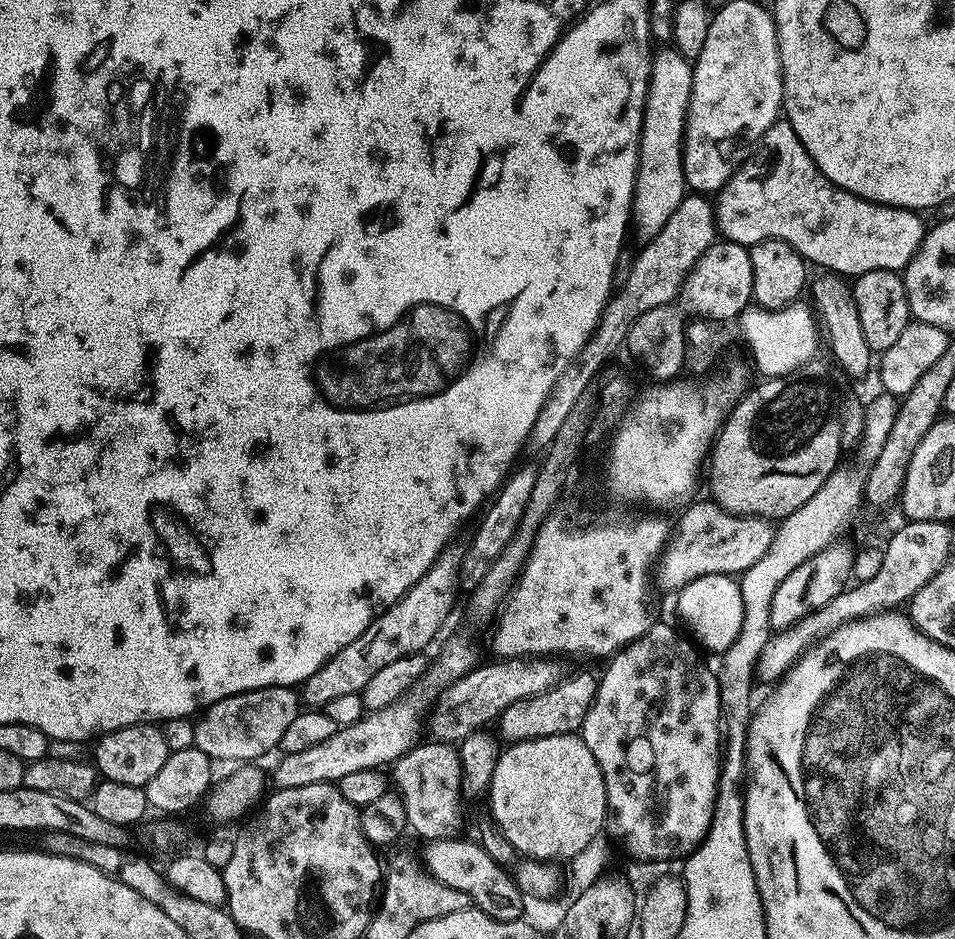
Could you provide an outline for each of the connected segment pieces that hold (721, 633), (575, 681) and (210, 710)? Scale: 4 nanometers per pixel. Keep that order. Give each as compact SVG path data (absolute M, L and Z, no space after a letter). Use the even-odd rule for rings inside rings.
M704 575L679 589L676 608L691 637L703 648L712 652L729 651L742 626L745 595L731 575Z
M580 672L577 676L570 677L569 680L568 677L561 679L559 684L548 688L545 692L539 692L530 698L514 702L500 716L498 721L499 739L505 745L509 745L521 744L527 740L537 740L538 738L579 733L584 727L584 719L592 705L597 683L595 675Z
M291 687L287 688L255 688L249 692L239 692L230 698L222 698L199 713L195 721L196 741L194 747L202 750L214 762L220 760L240 760L236 762L256 762L259 756L267 754L271 748L275 749L280 743L282 734L294 722L294 718L302 711L302 700L296 696Z

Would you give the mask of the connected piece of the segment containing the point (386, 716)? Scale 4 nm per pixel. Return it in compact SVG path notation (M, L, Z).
M409 702L391 704L377 712L368 712L363 720L345 728L337 728L336 732L318 746L310 750L299 751L298 754L283 753L276 764L276 769L270 772L270 784L273 789L297 788L298 786L314 786L325 782L339 782L346 774L355 774L358 770L380 770L383 764L395 765L401 756L405 756L414 746L415 738L420 728L420 712Z

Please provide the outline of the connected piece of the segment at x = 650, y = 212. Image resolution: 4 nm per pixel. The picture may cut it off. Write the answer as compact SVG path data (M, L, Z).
M664 48L652 58L652 81L648 83L648 98L644 107L644 125L640 131L640 162L636 167L636 178L632 185L632 232L645 244L652 241L662 230L674 210L684 201L686 185L684 183L684 125L688 122L688 103L692 93L693 65L684 61L680 52Z

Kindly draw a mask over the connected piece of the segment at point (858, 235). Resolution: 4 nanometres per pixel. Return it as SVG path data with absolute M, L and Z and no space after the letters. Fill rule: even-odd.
M781 118L773 122L770 130L766 130L766 134L759 142L758 147L753 151L752 155L745 160L743 166L724 183L718 195L714 200L716 209L716 221L725 241L751 246L762 242L763 240L781 240L786 242L792 249L804 257L809 265L819 266L821 269L835 272L837 276L845 278L855 278L862 274L870 274L870 270L890 270L891 272L900 272L908 267L909 262L914 258L914 254L918 250L918 246L924 240L926 224L920 221L921 213L910 208L889 208L886 204L875 204L869 200L858 198L854 194L850 194L846 190L842 190L837 184L832 184L826 177L820 173L818 166L810 158L810 154L802 146L802 142L798 138L798 134L794 134L794 126L790 126L790 122L786 118Z

